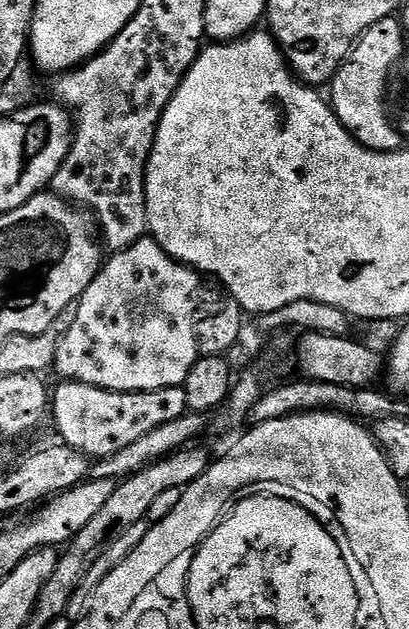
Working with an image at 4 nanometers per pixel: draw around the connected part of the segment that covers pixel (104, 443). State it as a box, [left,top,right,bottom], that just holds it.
[51,381,164,458]

